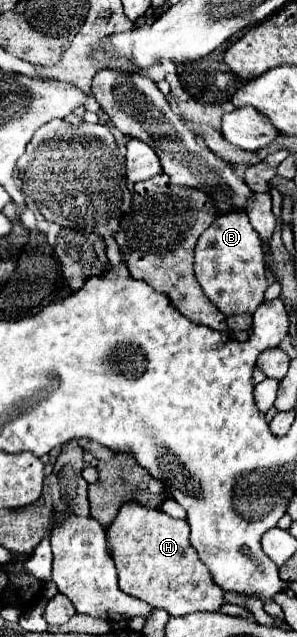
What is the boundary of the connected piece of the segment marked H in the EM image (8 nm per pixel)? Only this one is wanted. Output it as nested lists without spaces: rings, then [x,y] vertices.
[[[135,500],[125,502],[107,528],[107,546],[117,568],[119,588],[125,594],[145,600],[153,608],[163,608],[171,616],[219,610],[223,604],[223,590],[209,578],[209,570],[189,546],[189,524],[185,520],[145,508]]]

